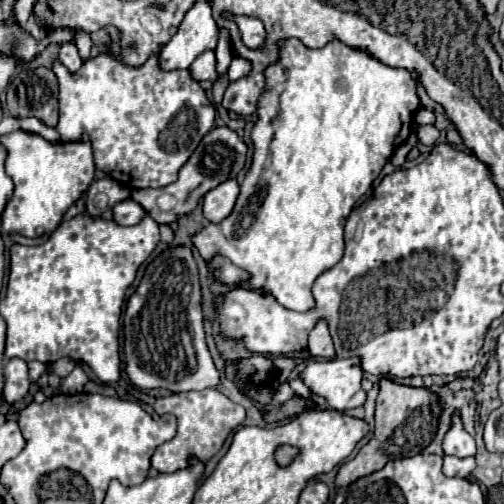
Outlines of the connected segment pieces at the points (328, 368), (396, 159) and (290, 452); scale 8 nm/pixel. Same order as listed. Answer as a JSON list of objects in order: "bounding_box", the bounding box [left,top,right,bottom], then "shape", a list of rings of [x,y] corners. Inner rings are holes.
[{"bounding_box":[298,358,366,410],"shape":[[[334,358],[334,360],[312,360],[298,374],[308,390],[324,398],[334,410],[348,410],[362,406],[366,392],[360,388],[362,368],[360,358]]]},{"bounding_box":[390,122,418,167],"shape":[[[414,122],[414,132],[408,136],[408,140],[396,148],[392,158],[390,159],[391,163],[395,167],[401,167],[401,165],[407,160],[407,155],[416,144],[418,144],[418,138],[416,138],[416,128],[418,124]]]},{"bounding_box":[274,444,298,466],"shape":[[[282,444],[282,446],[276,448],[276,452],[274,452],[274,460],[276,460],[276,464],[280,464],[280,466],[288,466],[296,456],[298,456],[298,448],[294,448],[294,446],[290,446],[290,444]]]}]

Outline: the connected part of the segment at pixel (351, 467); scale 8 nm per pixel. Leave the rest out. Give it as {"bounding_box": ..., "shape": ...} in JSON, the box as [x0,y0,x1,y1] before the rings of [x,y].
{"bounding_box":[336,378,440,486],"shape":[[[388,378],[380,380],[380,392],[376,400],[376,424],[374,424],[374,438],[360,448],[354,460],[340,466],[336,474],[336,486],[348,486],[362,476],[368,476],[380,470],[392,458],[408,458],[416,456],[430,444],[436,434],[436,424],[440,416],[440,402],[438,396],[426,388],[410,388],[396,384]]]}

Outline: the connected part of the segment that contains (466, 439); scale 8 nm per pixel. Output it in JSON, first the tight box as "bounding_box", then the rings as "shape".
{"bounding_box":[442,414,476,458],"shape":[[[458,414],[452,416],[452,424],[450,424],[450,428],[442,440],[442,450],[444,450],[444,454],[458,456],[458,458],[466,458],[466,456],[476,454],[476,442],[464,430],[464,424],[462,424]]]}

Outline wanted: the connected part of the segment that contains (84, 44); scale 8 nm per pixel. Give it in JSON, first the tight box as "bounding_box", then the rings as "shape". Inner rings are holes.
{"bounding_box":[74,32,92,60],"shape":[[[78,32],[74,40],[76,40],[76,46],[78,46],[78,52],[80,52],[82,60],[88,60],[90,58],[90,48],[92,48],[92,40],[88,38],[88,34]]]}

